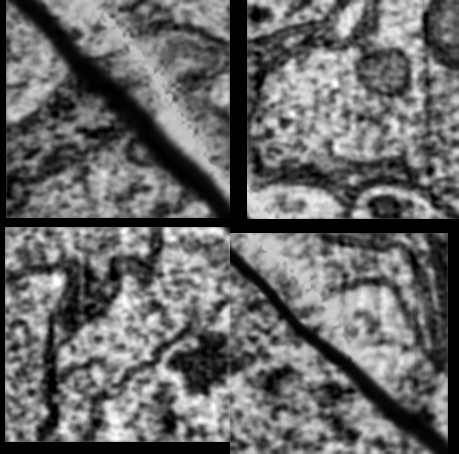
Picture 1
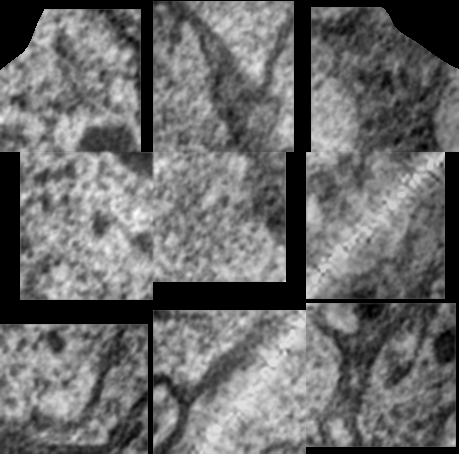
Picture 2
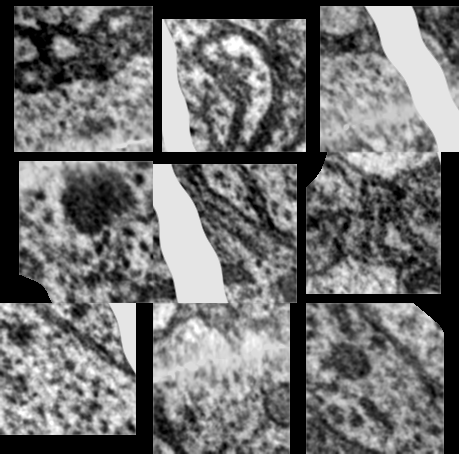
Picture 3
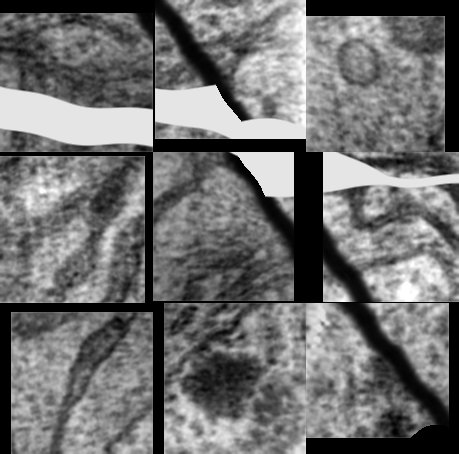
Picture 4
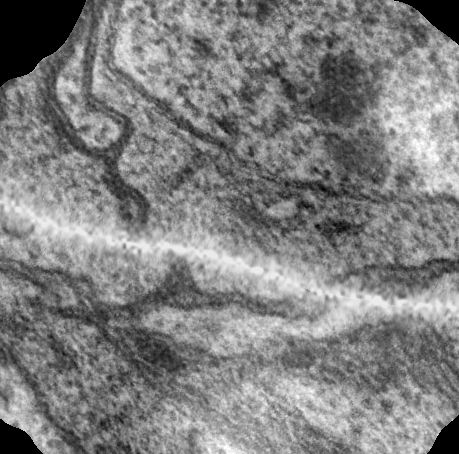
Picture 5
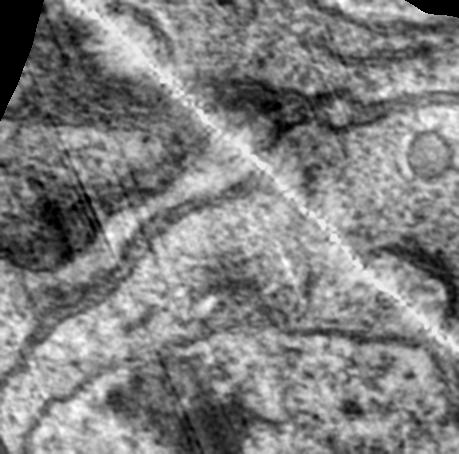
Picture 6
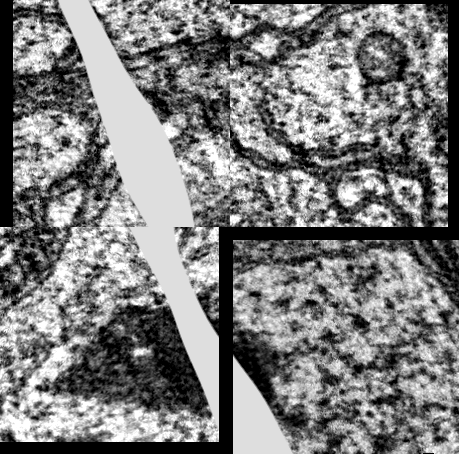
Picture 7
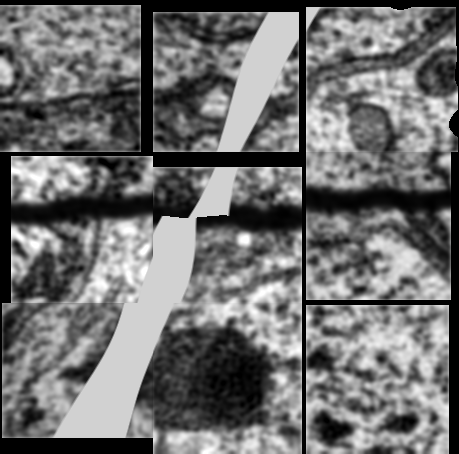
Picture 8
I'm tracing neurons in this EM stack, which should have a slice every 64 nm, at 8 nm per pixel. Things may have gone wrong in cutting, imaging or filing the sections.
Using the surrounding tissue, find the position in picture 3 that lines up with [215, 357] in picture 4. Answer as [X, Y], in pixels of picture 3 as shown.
[109, 171]

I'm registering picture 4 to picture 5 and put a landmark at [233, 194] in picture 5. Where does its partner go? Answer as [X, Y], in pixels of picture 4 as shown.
[257, 256]

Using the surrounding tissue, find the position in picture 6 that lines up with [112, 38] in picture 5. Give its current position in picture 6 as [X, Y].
[437, 372]

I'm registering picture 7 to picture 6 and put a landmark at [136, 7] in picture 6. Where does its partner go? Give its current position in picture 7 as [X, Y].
[40, 7]

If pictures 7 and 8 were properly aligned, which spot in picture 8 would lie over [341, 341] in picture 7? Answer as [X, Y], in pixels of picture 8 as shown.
[333, 349]

